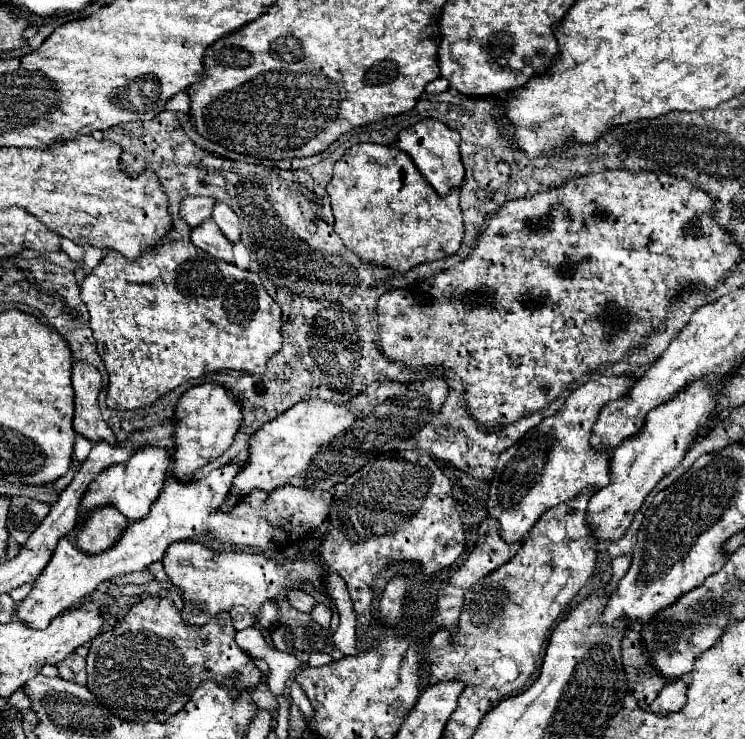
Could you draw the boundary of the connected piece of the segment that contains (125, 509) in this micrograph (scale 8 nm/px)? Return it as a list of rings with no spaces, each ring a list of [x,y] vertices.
[[[144,446],[144,448],[136,450],[128,462],[110,466],[94,478],[88,492],[84,494],[80,512],[88,512],[88,508],[96,508],[96,504],[104,502],[104,504],[116,506],[128,520],[140,520],[140,518],[148,516],[150,504],[158,498],[158,494],[166,482],[166,472],[168,472],[170,460],[172,460],[172,454],[166,448]]]

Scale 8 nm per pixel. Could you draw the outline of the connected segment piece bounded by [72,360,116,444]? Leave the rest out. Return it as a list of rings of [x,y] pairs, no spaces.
[[[76,360],[72,366],[72,386],[76,392],[74,410],[74,430],[88,440],[108,440],[116,442],[114,432],[104,422],[98,408],[98,392],[102,388],[102,376],[94,364],[86,360]]]

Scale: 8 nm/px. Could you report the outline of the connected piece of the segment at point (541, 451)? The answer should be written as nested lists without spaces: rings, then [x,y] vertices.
[[[630,372],[584,382],[566,398],[554,416],[544,418],[532,432],[500,454],[494,478],[490,480],[492,486],[486,506],[488,514],[500,522],[502,538],[508,544],[524,540],[548,508],[574,498],[584,488],[604,488],[610,482],[610,452],[596,452],[592,448],[592,428],[604,404],[628,396],[636,378],[638,376]]]

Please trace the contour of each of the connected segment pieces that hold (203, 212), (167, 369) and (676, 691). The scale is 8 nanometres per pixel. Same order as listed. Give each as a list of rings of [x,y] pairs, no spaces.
[[[186,196],[180,204],[180,216],[186,220],[186,224],[190,228],[194,228],[210,218],[212,202],[216,202],[216,200],[206,198],[206,196]]]
[[[172,240],[172,242],[156,244],[154,248],[148,248],[146,252],[142,252],[136,260],[126,260],[120,252],[108,250],[104,260],[84,278],[80,290],[82,290],[80,292],[82,300],[90,312],[90,328],[92,328],[94,338],[96,338],[96,350],[98,350],[104,366],[108,370],[108,376],[110,376],[108,378],[110,384],[108,384],[106,404],[112,410],[134,410],[134,408],[148,406],[148,404],[156,402],[160,396],[164,396],[166,392],[184,384],[186,380],[198,378],[202,374],[214,372],[214,370],[244,370],[244,372],[252,372],[252,374],[262,374],[266,370],[268,358],[282,348],[282,336],[280,336],[282,312],[280,312],[280,306],[274,302],[274,298],[264,290],[258,274],[254,274],[252,270],[238,268],[236,264],[228,264],[224,260],[212,258],[204,250],[196,248],[192,242]]]
[[[682,678],[674,682],[666,682],[666,686],[660,690],[660,696],[656,696],[654,702],[650,704],[650,710],[656,714],[680,712],[686,704],[686,688],[688,684]]]

